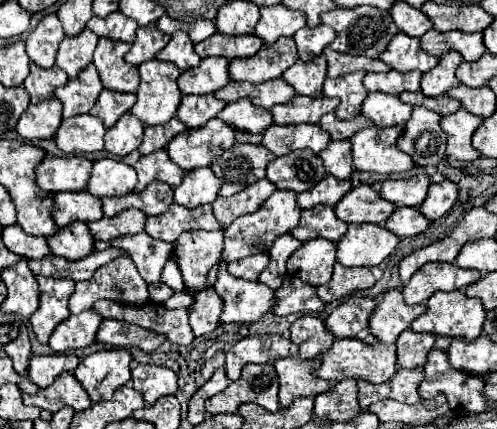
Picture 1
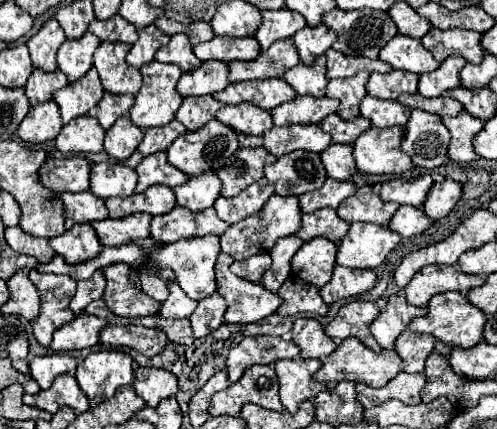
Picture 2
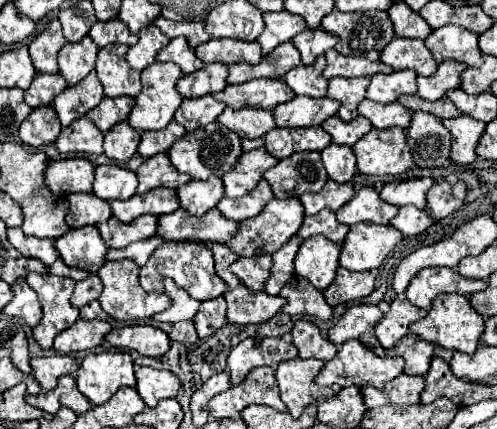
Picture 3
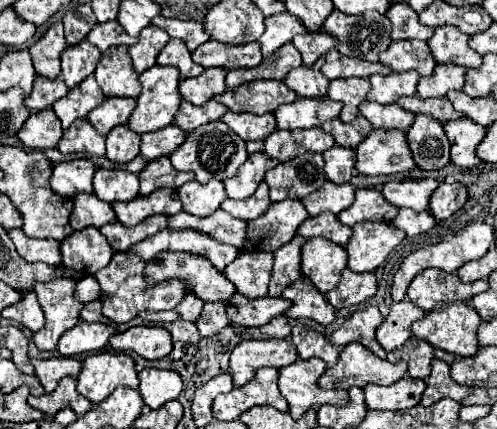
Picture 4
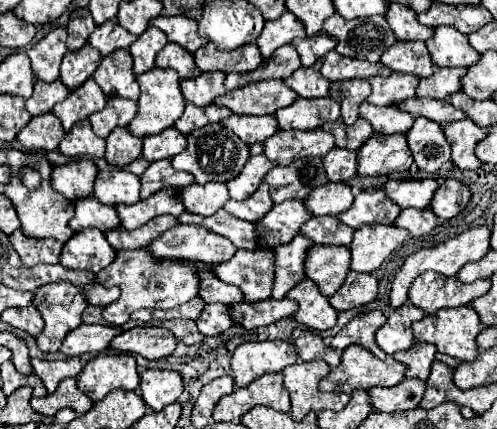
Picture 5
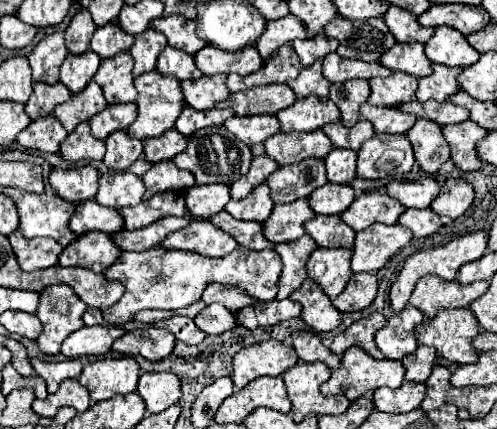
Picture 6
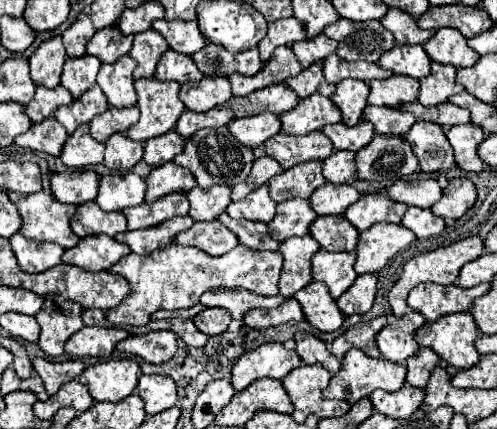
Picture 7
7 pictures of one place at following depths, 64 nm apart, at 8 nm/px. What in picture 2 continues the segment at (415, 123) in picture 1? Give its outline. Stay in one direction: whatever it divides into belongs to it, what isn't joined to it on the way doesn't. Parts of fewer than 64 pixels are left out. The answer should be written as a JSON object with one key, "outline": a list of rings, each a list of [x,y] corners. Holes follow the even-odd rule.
{"outline":[[[412,110],[402,138],[402,150],[420,168],[436,168],[448,162],[450,132],[440,116],[426,110]]]}

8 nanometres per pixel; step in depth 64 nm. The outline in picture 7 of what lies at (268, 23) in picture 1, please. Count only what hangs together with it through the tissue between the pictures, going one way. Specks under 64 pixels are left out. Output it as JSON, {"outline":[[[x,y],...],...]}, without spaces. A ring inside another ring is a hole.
{"outline":[[[294,16],[268,24],[268,34],[258,44],[262,62],[266,62],[278,46],[292,46],[296,40],[304,40],[304,38],[306,38],[306,30],[300,24],[300,20],[296,20]]]}

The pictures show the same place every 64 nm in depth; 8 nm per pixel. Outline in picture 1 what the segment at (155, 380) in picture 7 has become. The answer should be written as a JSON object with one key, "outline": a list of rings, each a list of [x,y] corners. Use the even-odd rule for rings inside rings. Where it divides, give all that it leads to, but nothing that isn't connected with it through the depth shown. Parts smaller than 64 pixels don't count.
{"outline":[[[136,364],[132,368],[132,388],[138,390],[148,404],[154,404],[160,396],[176,394],[176,380],[176,374],[164,366]]]}

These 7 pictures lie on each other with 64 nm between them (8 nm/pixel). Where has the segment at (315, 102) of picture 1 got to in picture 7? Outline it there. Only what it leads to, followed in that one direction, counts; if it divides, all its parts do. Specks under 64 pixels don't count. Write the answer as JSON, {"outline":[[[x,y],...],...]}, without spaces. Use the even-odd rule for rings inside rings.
{"outline":[[[312,94],[302,98],[296,108],[280,114],[280,122],[282,132],[286,134],[310,134],[314,130],[322,130],[326,124],[342,122],[342,116],[330,98]]]}

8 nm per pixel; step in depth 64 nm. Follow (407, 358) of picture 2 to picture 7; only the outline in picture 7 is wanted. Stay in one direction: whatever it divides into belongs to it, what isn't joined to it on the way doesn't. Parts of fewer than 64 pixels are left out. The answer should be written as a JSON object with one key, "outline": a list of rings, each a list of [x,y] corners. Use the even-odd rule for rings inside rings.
{"outline":[[[420,348],[406,362],[406,370],[408,370],[406,382],[416,388],[424,388],[430,378],[430,372],[438,366],[438,360],[440,358],[436,356],[436,352],[432,352],[432,348]]]}

